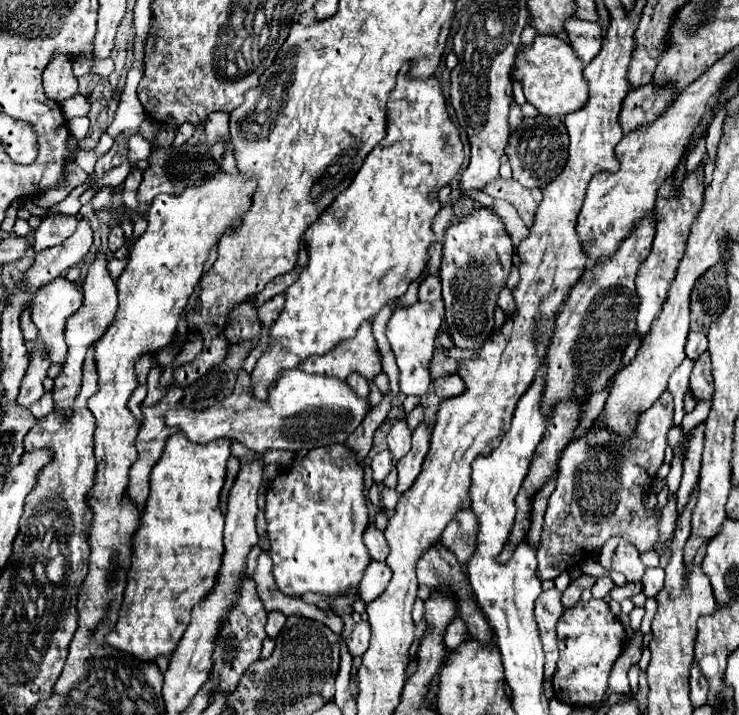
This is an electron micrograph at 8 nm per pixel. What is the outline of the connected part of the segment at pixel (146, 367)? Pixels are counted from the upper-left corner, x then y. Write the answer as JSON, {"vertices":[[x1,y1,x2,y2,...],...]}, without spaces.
{"vertices":[[144,355,144,359,140,359,136,363,136,377,138,377,140,385,146,383,146,377,148,377,148,373,150,373,152,367,154,367,154,355]]}

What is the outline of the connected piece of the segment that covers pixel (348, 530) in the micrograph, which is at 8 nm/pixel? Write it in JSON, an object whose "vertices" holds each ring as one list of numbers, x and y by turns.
{"vertices":[[332,445,308,451,302,459,296,459,272,481,266,493,266,523,270,537,272,575,284,595,294,597,308,591,332,595,356,587,362,579,364,567,370,563,370,555,362,543,362,535,368,527,364,467,356,461,354,453,346,445]]}

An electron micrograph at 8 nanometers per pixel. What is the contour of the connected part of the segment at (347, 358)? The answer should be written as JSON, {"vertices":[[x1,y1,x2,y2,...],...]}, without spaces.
{"vertices":[[364,323,364,327,360,327,354,339,348,339,348,343,340,343,336,351,330,351,330,355,306,359,300,369,306,373,336,375,338,379,346,379,352,371,358,371,366,379,382,373,372,325]]}

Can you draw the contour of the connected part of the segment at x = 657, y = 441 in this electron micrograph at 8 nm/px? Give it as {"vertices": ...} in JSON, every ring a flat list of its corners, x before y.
{"vertices":[[666,389,660,399,640,415,634,435,628,439,618,437,614,431,608,431,604,427,594,425,596,421,592,421,592,425,586,429,586,433,578,439,574,439,566,449,564,455,560,459,560,471,558,471,558,479,556,479,556,489,548,499,548,509,544,515,544,529,540,535,540,547,536,551,536,559,538,559,538,577,544,579,556,579,562,571,564,571,564,563,570,563,570,553,578,553,578,549,584,551,594,551,600,547,586,547,586,535,598,537,602,539,602,519,606,519,610,523,610,531,614,533,622,533,622,535,640,535,642,531,646,531,646,521,648,521,648,511,642,505,642,495,648,491,648,483,646,481,654,481,656,471,660,469,662,461,664,461,664,449,666,449,666,437,668,431,672,429,672,415,674,415,674,401,672,401,672,393]]}

